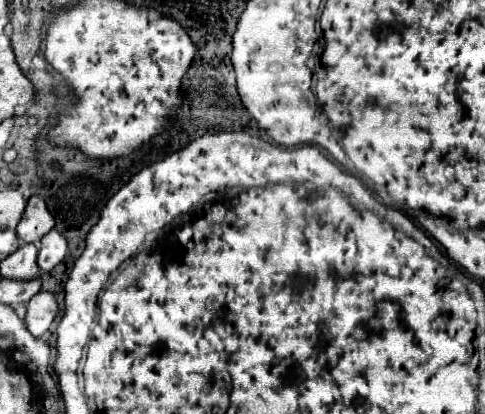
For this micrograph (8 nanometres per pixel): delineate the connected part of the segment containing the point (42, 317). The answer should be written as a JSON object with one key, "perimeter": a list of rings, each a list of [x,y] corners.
{"perimeter":[[[38,292],[28,302],[28,312],[26,312],[26,318],[24,318],[26,330],[34,338],[42,338],[48,332],[52,320],[56,318],[56,312],[58,312],[56,296],[52,292]]]}

